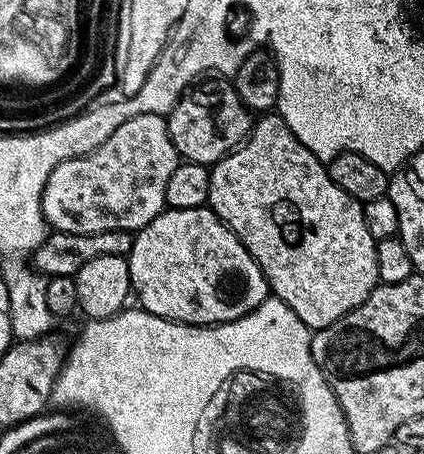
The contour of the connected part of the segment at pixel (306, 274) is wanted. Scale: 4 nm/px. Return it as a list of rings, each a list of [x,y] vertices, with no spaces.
[[[277,111],[259,116],[253,122],[249,136],[242,141],[241,145],[227,154],[222,161],[218,161],[212,166],[208,205],[214,210],[215,215],[237,235],[240,243],[244,243],[248,255],[252,255],[252,259],[260,267],[269,292],[273,296],[279,297],[284,303],[288,303],[288,307],[292,307],[292,311],[296,311],[296,315],[300,315],[300,319],[311,331],[328,327],[332,323],[336,323],[336,319],[340,319],[351,313],[356,307],[360,307],[360,303],[364,303],[364,299],[368,299],[368,295],[380,283],[376,271],[376,243],[364,224],[362,202],[352,199],[352,195],[348,195],[348,191],[340,191],[340,187],[336,187],[336,183],[332,183],[324,162],[316,155],[312,155],[312,151],[308,151],[308,147],[304,147],[304,143],[300,143],[300,139],[296,139],[296,135],[290,130],[288,123],[284,123],[282,114]]]

